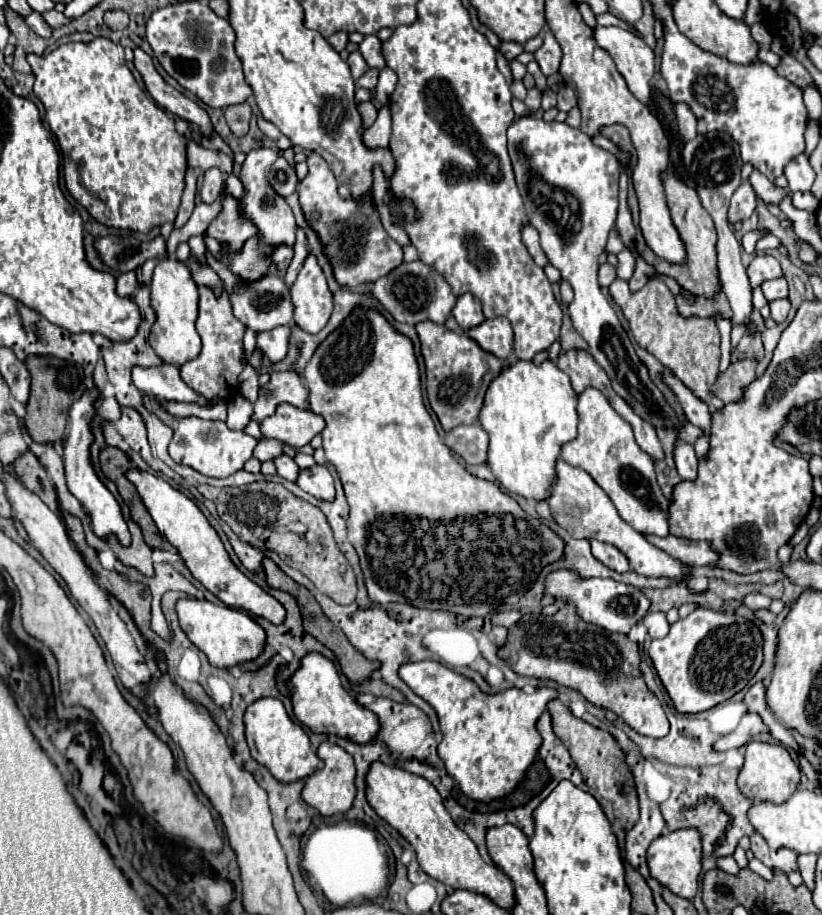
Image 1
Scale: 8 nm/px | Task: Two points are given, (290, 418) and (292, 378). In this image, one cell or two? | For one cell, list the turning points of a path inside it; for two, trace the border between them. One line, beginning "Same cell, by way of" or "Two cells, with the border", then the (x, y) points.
Two cells, with the border (260, 424), (260, 422), (264, 421), (267, 417), (273, 416), (273, 413), (275, 412), (277, 405), (289, 404), (293, 405), (294, 408), (308, 408)

